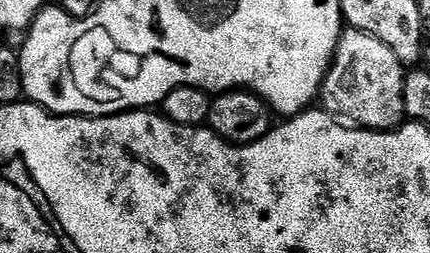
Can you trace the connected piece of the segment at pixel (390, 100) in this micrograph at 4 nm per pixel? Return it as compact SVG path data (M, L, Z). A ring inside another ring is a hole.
M346 28L341 34L341 42L337 44L337 53L333 56L333 64L330 65L325 82L321 85L319 94L320 104L326 113L345 123L352 123L362 129L375 129L378 131L392 131L406 124L405 108L403 107L403 83L406 70L400 59L379 39L375 39L369 33L358 29Z

